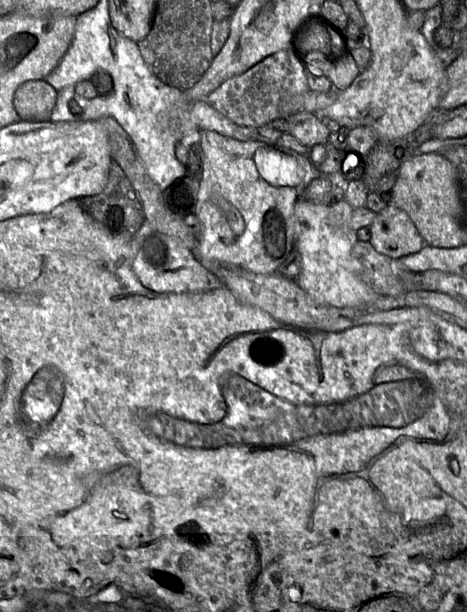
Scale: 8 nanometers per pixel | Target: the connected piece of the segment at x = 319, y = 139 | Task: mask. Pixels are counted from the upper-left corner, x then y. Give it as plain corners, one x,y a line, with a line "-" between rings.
299,112
288,118
289,133
307,147
328,143
329,129
314,113

